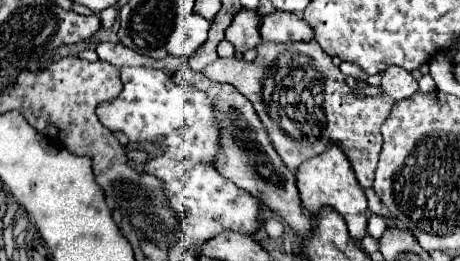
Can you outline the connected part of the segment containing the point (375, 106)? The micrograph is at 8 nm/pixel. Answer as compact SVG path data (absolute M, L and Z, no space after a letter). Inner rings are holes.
M264 42L258 46L258 56L246 62L242 56L218 58L210 64L204 76L232 84L244 94L260 116L274 150L280 154L288 170L296 172L300 164L322 154L330 146L340 146L352 164L358 184L372 188L374 170L382 150L380 126L388 118L394 102L412 96L419 89L417 80L404 68L393 65L383 72L380 96L360 96L348 84L332 58L320 50L320 44L310 42Z

